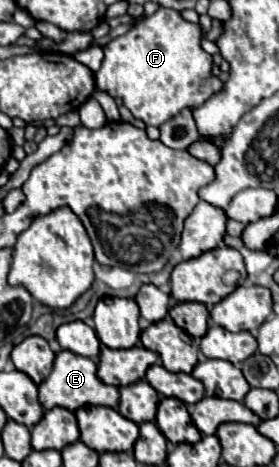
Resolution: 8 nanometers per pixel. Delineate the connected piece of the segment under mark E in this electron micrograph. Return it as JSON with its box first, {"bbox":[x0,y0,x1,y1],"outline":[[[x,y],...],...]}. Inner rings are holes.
{"bbox":[38,351,120,411],"outline":[[[60,351],[54,359],[54,369],[50,373],[50,377],[40,383],[38,387],[38,399],[42,403],[42,407],[48,411],[52,407],[64,407],[68,411],[76,411],[80,407],[86,405],[104,405],[104,407],[112,407],[118,409],[120,403],[120,391],[112,385],[104,385],[98,375],[96,375],[96,363],[88,357],[76,355],[72,351]]]}

